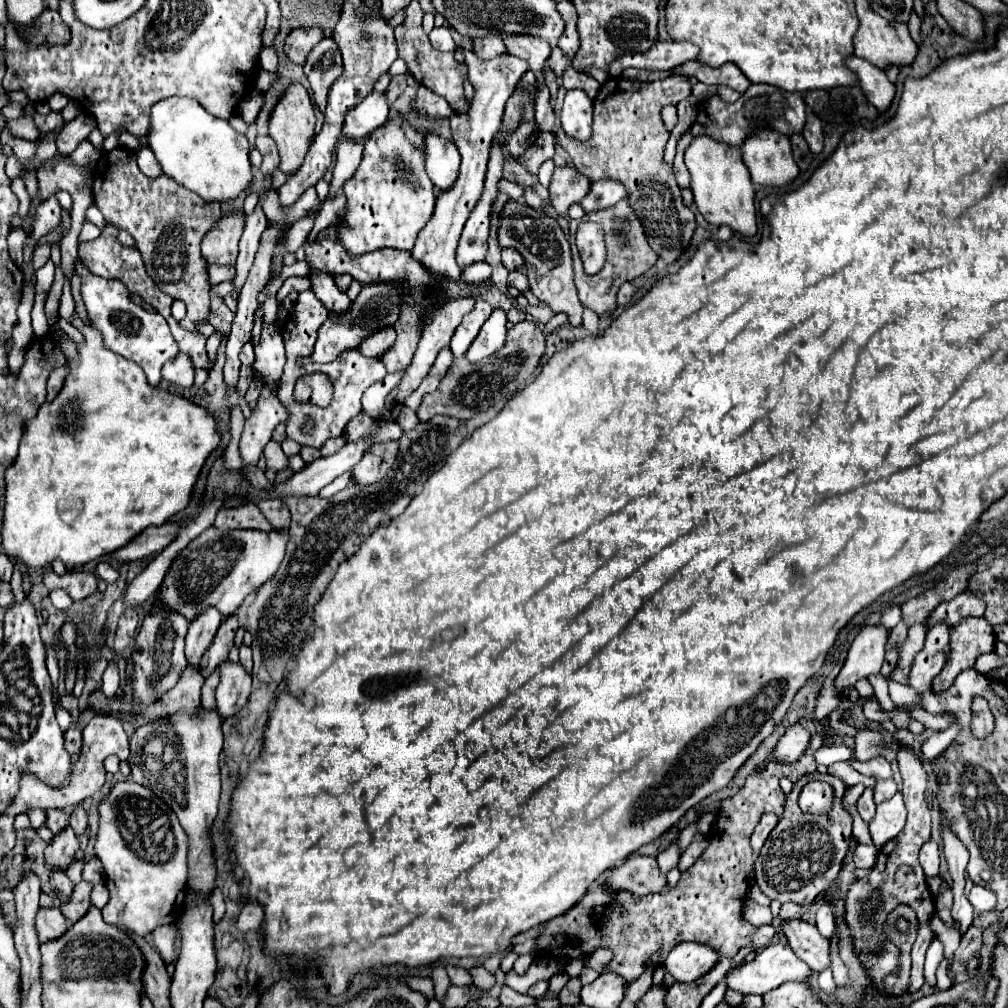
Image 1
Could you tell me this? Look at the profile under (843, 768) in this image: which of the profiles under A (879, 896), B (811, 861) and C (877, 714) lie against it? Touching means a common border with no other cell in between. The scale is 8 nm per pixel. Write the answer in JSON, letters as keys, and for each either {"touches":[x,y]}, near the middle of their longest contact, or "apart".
{"A":"apart","B":{"touches":[838,778]},"C":"apart"}

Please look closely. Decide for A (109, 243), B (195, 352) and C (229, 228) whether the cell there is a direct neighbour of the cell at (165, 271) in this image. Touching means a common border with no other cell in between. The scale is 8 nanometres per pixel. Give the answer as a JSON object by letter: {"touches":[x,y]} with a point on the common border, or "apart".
{"A":{"touches":[151,277]},"B":{"touches":[187,329]},"C":{"touches":[203,238]}}

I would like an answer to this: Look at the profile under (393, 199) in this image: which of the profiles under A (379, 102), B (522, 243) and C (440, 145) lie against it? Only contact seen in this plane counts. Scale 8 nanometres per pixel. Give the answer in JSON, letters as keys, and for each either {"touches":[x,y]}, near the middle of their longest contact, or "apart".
{"A":{"touches":[375,128]},"B":"apart","C":{"touches":[425,166]}}

